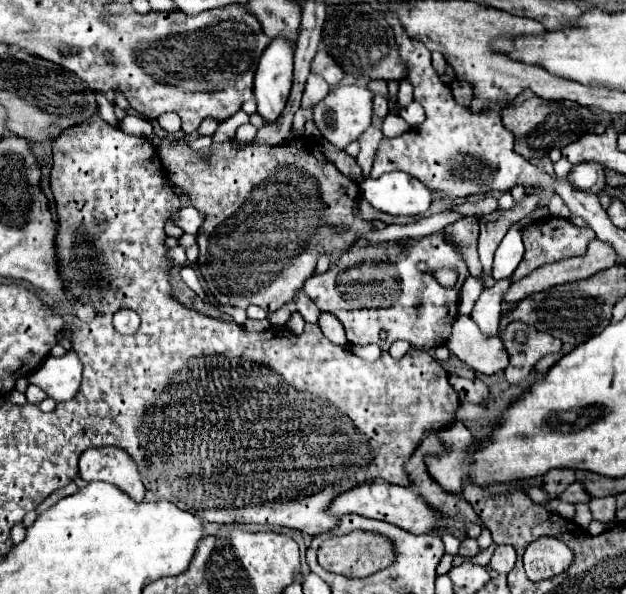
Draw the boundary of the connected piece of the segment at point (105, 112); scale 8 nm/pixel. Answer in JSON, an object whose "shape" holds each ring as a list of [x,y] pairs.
{"shape":[[[93,91],[93,95],[95,95],[95,99],[97,99],[99,117],[101,117],[105,123],[109,123],[109,125],[119,125],[117,117],[115,117],[115,113],[113,113],[113,103],[105,97],[105,93],[101,93],[101,91]]]}

